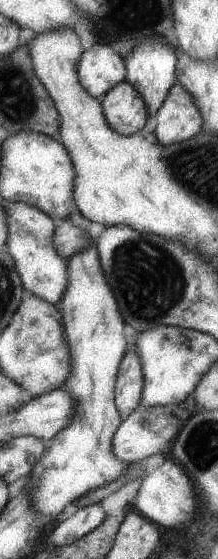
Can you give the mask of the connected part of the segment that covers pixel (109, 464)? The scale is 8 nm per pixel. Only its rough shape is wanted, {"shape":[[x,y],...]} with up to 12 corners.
{"shape":[[96,242],[67,259],[58,308],[69,426],[31,472],[54,520],[128,467],[114,455],[130,347]]}

